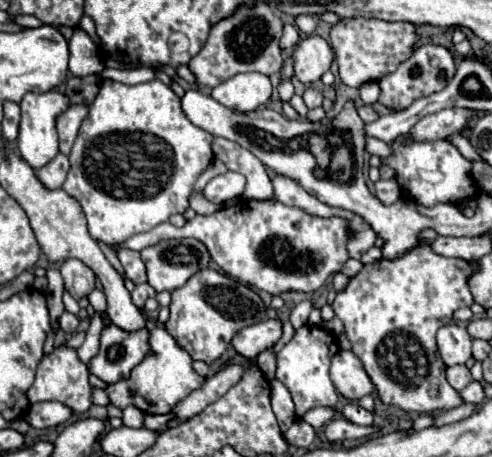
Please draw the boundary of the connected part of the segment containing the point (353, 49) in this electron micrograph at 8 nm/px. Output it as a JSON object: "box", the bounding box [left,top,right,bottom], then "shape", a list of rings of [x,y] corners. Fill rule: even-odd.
{"box":[330,20,416,86],"shape":[[[340,20],[332,26],[330,44],[334,46],[338,72],[344,84],[360,86],[368,80],[378,80],[388,72],[394,72],[400,62],[410,58],[412,46],[416,44],[414,24],[408,22],[384,22],[384,20]]]}

